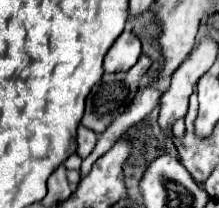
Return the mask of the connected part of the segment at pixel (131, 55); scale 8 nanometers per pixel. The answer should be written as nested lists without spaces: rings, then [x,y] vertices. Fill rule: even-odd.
[[[124,29],[122,35],[114,41],[114,45],[110,47],[110,51],[104,57],[106,73],[128,71],[130,67],[136,65],[140,53],[142,53],[142,47],[140,47],[138,37],[130,29]]]

